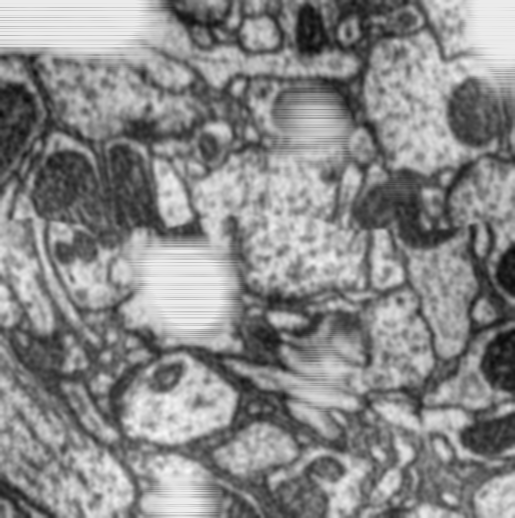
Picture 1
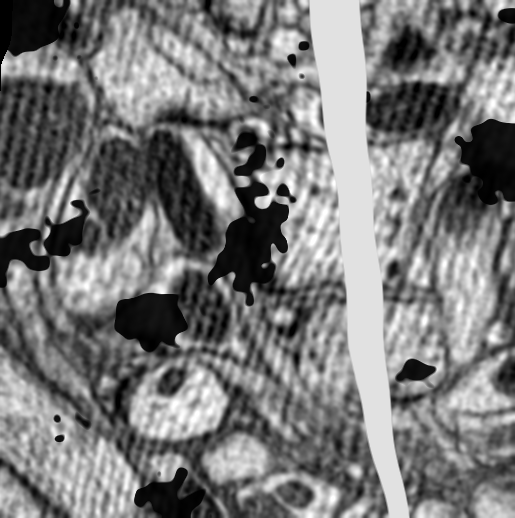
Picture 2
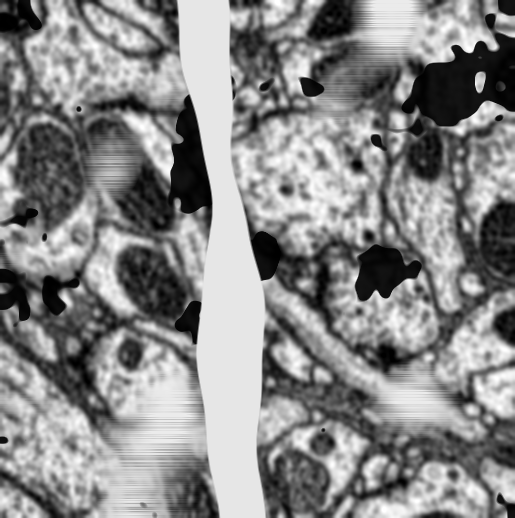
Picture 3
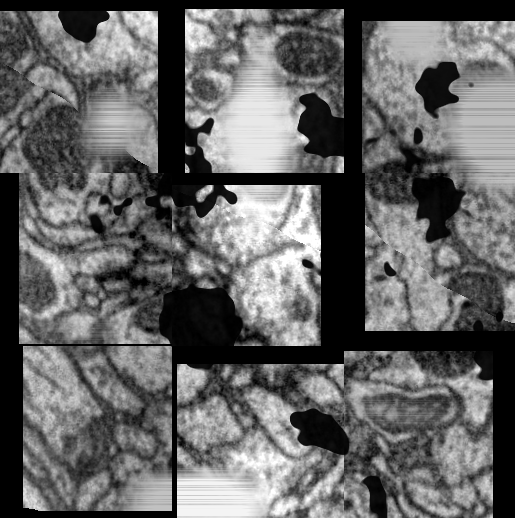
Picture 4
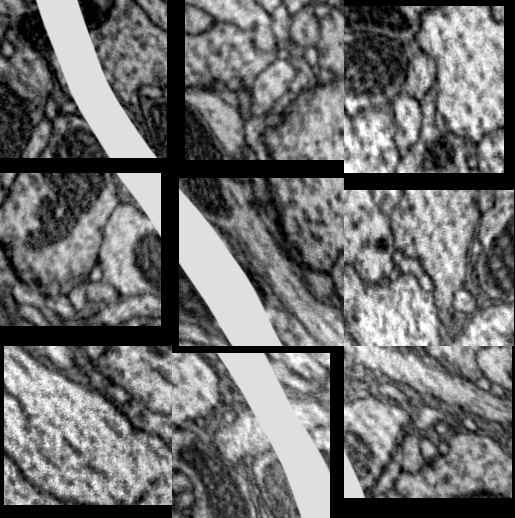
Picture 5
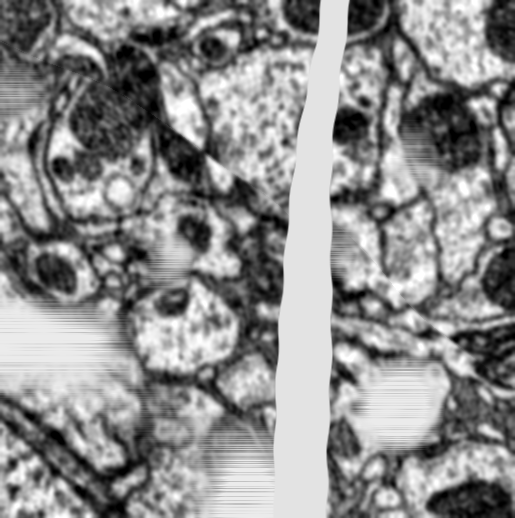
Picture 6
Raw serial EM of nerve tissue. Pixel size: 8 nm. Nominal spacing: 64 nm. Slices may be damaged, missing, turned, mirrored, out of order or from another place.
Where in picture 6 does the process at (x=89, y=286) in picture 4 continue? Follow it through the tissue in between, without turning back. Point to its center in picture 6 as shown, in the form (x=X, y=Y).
(x=101, y=263)

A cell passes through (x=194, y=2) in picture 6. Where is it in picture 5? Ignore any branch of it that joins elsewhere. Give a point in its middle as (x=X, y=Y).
(x=189, y=19)

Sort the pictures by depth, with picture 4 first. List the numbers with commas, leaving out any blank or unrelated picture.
4, 6, 1, 2, 3, 5

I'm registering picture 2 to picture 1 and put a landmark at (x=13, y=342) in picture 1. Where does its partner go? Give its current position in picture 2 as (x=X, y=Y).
(x=5, y=346)

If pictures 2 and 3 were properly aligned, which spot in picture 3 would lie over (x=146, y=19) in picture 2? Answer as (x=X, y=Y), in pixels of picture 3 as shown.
(x=85, y=5)

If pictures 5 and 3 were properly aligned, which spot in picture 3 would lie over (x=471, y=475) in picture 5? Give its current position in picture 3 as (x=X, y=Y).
(x=431, y=502)

